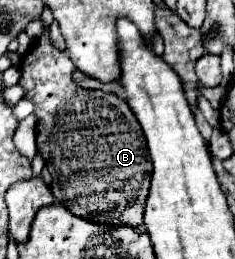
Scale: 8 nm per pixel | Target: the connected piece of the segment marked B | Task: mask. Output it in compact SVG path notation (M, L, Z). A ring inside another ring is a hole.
M47 27L23 57L19 71L25 99L35 103L37 151L51 173L55 201L73 215L95 223L141 225L151 181L151 159L139 121L127 101L101 89L77 87L73 81L75 67L63 51L51 45ZM105 171L107 183L99 183L99 175L105 175Z

